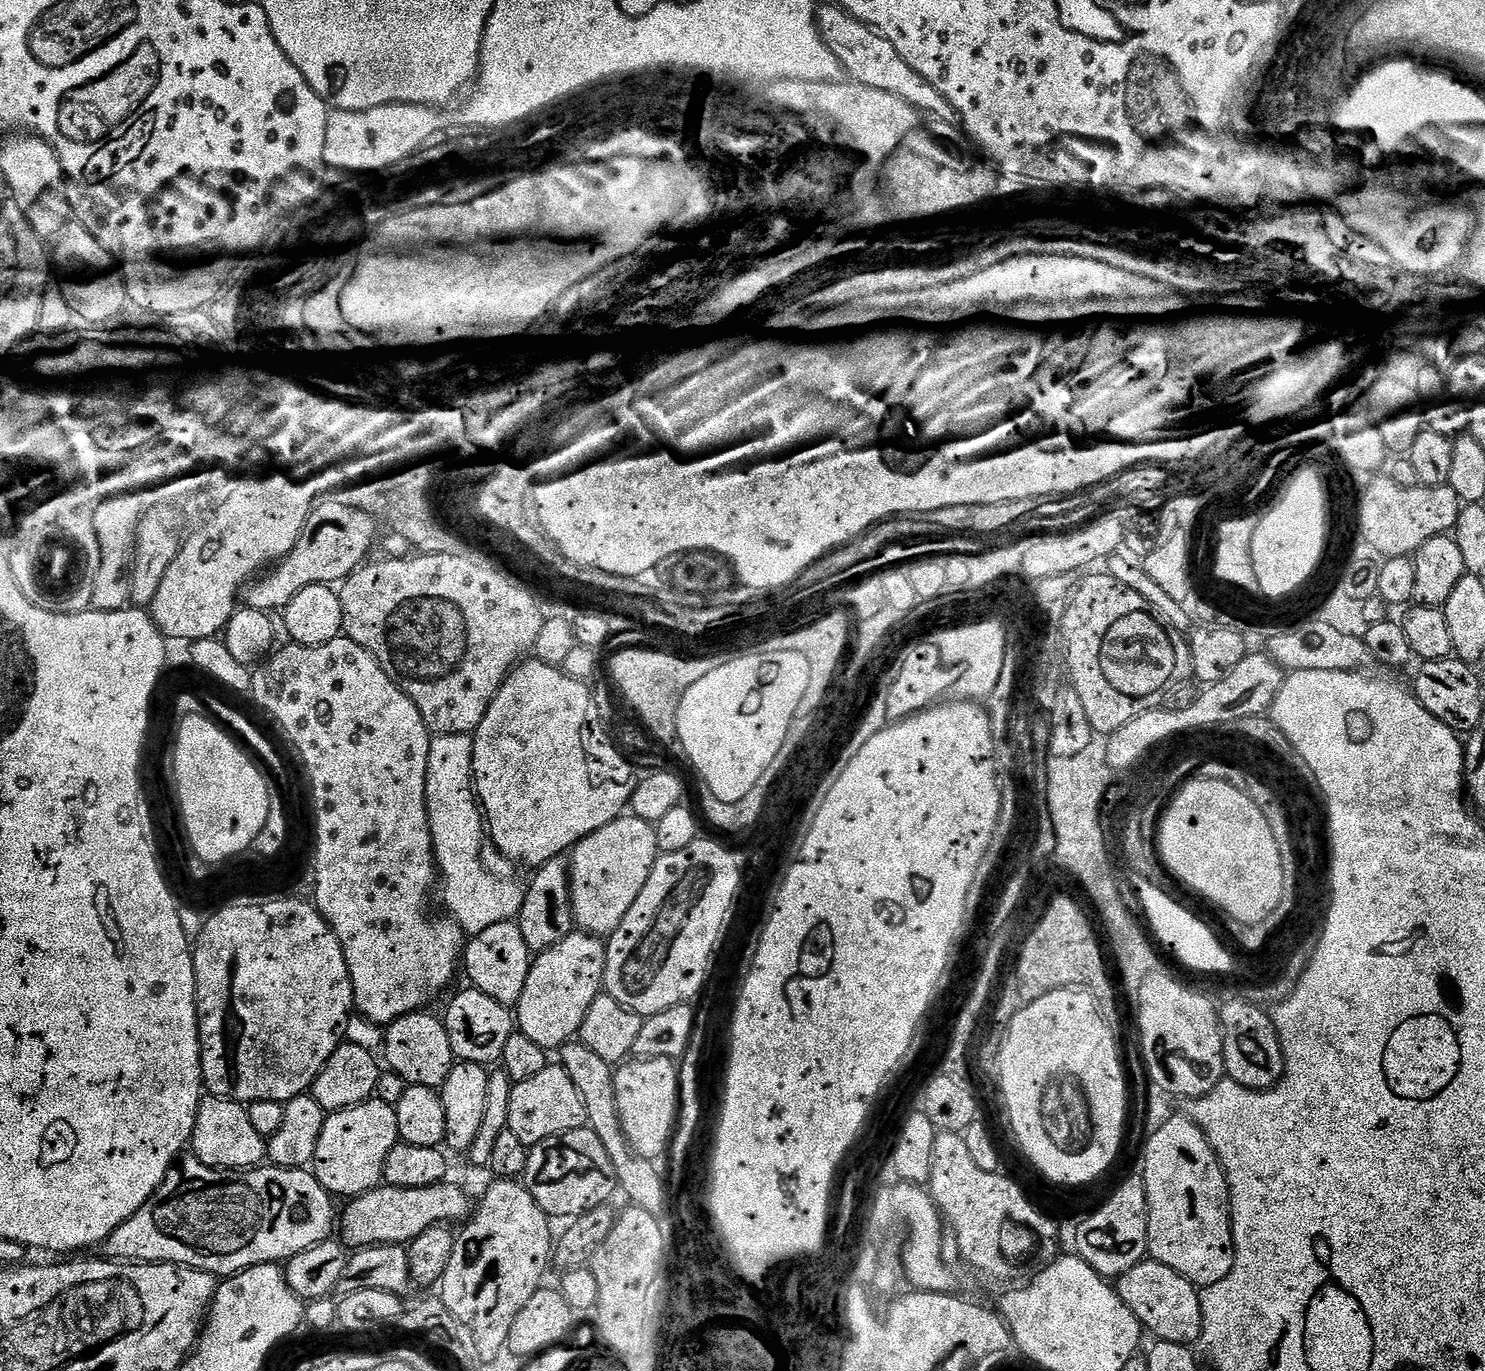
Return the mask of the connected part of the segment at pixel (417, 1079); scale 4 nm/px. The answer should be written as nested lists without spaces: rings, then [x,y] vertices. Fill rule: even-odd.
[[[428,1010],[411,1012],[387,1025],[382,1036],[382,1060],[407,1084],[439,1090],[448,1080],[454,1057],[450,1046],[450,1034],[446,1034],[443,1019],[439,1015],[431,1016],[430,1013]]]

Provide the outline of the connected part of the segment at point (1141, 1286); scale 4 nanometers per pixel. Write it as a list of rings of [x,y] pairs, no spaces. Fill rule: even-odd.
[[[1145,1258],[1126,1274],[1115,1281],[1114,1287],[1119,1292],[1122,1302],[1140,1319],[1141,1325],[1153,1332],[1156,1340],[1165,1340],[1175,1344],[1195,1345],[1203,1337],[1202,1306],[1200,1292],[1182,1274],[1162,1266],[1162,1262]]]

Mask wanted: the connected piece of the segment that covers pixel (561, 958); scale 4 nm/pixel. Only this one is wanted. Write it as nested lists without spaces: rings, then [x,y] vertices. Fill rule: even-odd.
[[[573,930],[558,946],[550,946],[550,950],[539,953],[528,967],[526,986],[522,986],[522,998],[514,1005],[514,1020],[518,1030],[526,1034],[526,1038],[538,1042],[538,1046],[549,1050],[560,1050],[577,1035],[586,1018],[586,1010],[590,1010],[590,1002],[601,995],[604,986],[604,967],[606,966],[606,944],[601,937],[592,936],[588,932]]]

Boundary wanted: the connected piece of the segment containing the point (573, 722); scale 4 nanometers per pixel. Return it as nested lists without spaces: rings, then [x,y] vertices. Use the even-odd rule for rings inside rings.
[[[535,658],[525,659],[516,665],[504,680],[504,685],[498,690],[494,702],[490,702],[490,710],[486,710],[486,718],[476,727],[472,736],[474,742],[474,762],[472,763],[472,779],[476,786],[476,799],[482,809],[482,815],[486,821],[486,832],[490,837],[490,844],[497,848],[508,860],[516,864],[525,864],[528,870],[541,868],[546,862],[550,862],[556,856],[564,856],[569,850],[576,847],[581,840],[585,840],[594,830],[602,830],[610,822],[619,820],[625,815],[626,810],[618,807],[614,794],[600,795],[595,792],[587,781],[588,773],[584,768],[584,756],[582,753],[582,721],[584,720],[584,708],[594,703],[594,696],[588,693],[589,685],[583,680],[576,680],[568,676],[557,665],[543,664]]]

